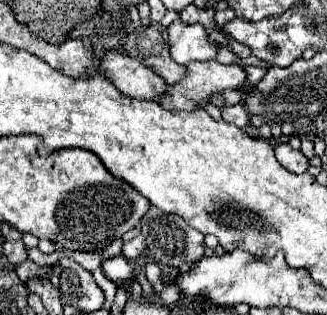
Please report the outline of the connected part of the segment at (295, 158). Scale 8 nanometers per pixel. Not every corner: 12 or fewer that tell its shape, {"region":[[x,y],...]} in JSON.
{"region":[[287,142],[275,148],[275,156],[289,172],[301,174],[309,160]]}

